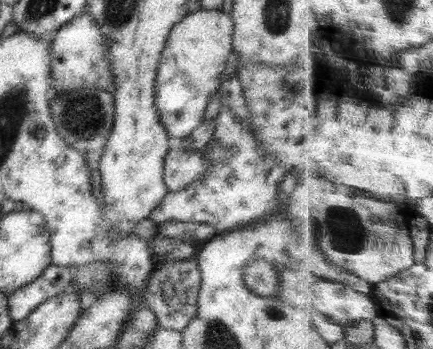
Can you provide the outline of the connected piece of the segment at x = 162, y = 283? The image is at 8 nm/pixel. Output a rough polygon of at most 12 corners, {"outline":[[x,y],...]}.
{"outline":[[195,258],[152,270],[144,304],[178,331],[197,312]]}

